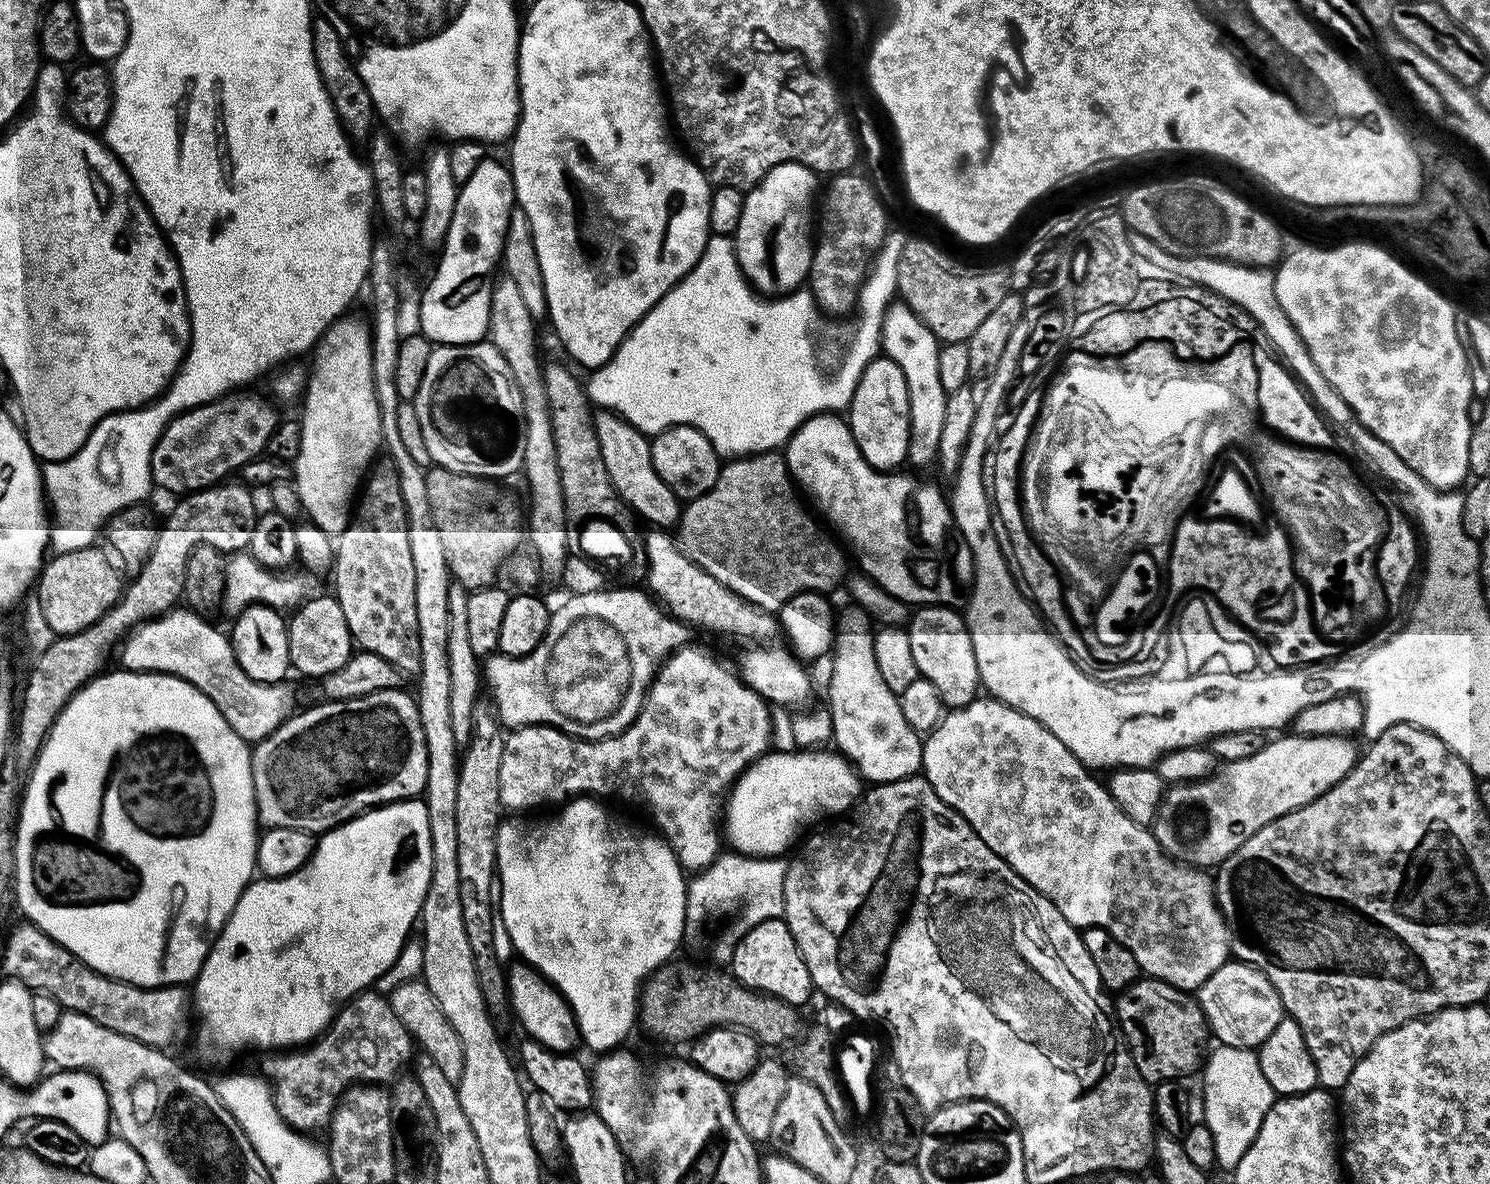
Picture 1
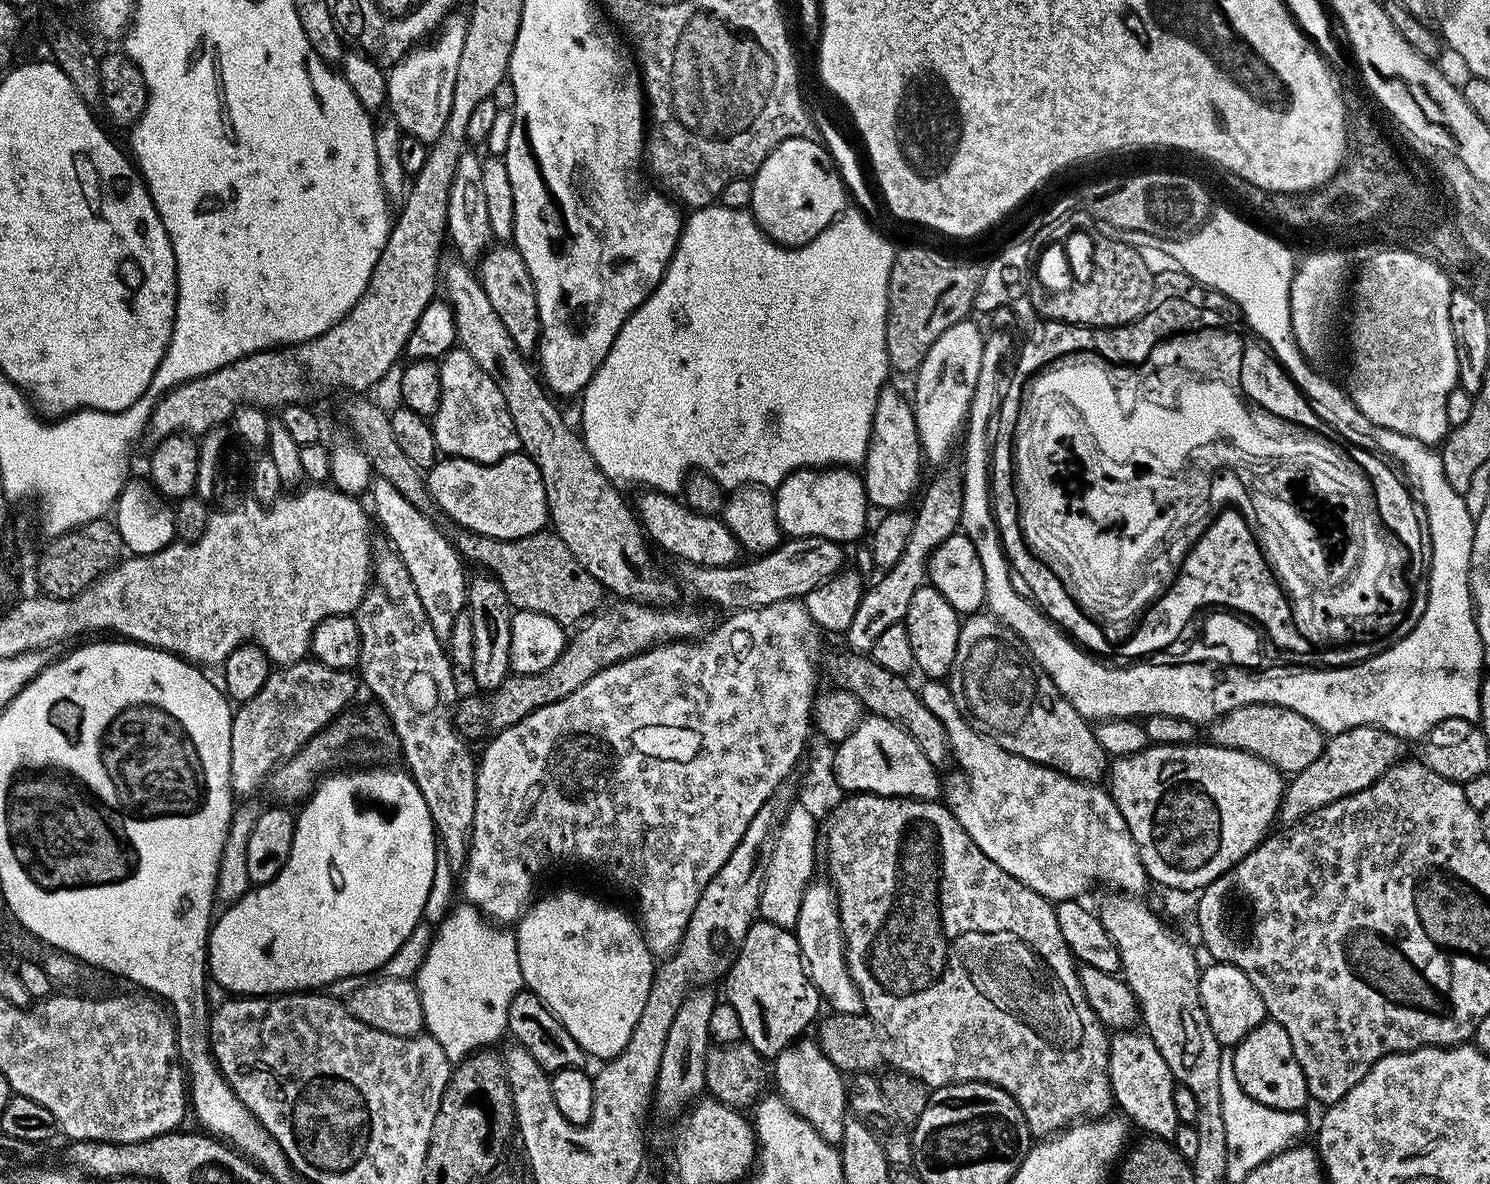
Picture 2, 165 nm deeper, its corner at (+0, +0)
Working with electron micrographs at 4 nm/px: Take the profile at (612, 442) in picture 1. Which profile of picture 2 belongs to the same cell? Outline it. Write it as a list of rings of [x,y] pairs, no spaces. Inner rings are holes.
[[[644,490],[641,493],[640,501],[634,504],[634,508],[649,541],[659,551],[661,548],[662,551],[685,560],[688,566],[727,568],[737,563],[738,545],[723,519],[712,514],[694,512],[675,495],[666,492]]]

